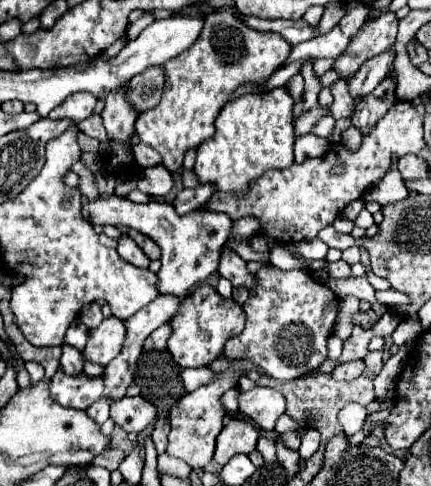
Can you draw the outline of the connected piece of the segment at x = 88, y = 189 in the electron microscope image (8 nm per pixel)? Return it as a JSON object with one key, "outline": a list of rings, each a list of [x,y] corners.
{"outline":[[[80,161],[72,167],[72,171],[76,171],[80,175],[80,191],[82,191],[82,195],[86,195],[88,199],[98,199],[100,195],[98,195],[96,187],[94,187],[94,175],[90,175],[90,171],[86,171],[86,167],[82,167]]]}

